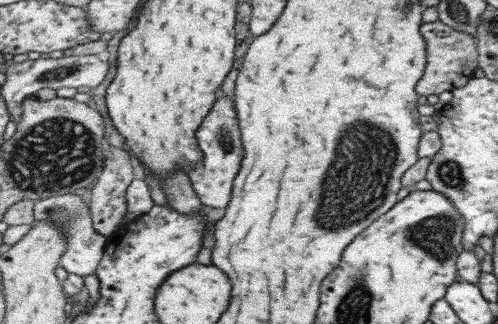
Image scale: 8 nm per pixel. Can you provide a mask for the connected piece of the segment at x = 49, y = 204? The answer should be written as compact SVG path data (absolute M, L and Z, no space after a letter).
M73 193L59 194L51 198L43 198L37 200L33 204L33 220L45 220L45 222L55 222L55 226L61 226L63 230L63 238L65 238L65 249L61 253L58 266L65 269L68 273L77 276L87 276L87 274L95 274L95 267L101 260L106 237L97 234L93 229L91 219L88 213L88 207L81 200L81 196Z

